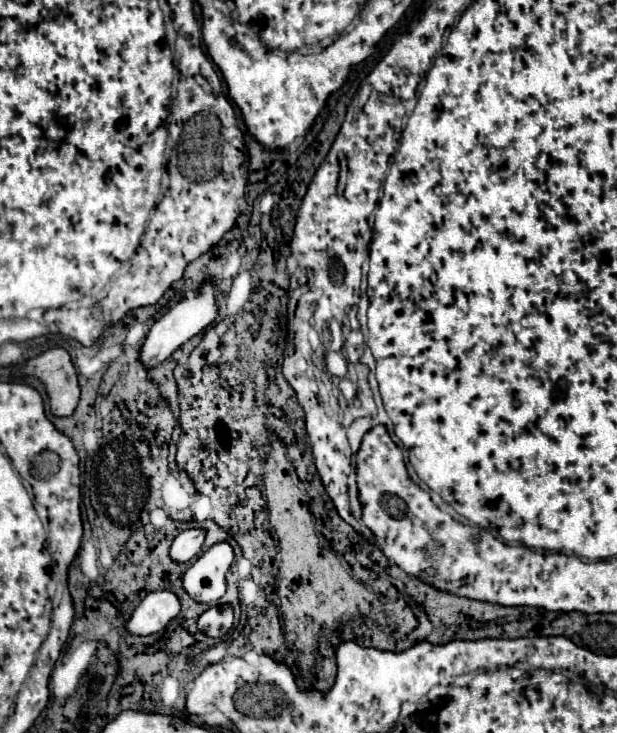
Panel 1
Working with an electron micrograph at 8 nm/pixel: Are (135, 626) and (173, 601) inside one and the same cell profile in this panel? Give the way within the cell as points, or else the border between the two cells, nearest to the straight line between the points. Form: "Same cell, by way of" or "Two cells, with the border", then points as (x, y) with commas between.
Same cell, by way of (151, 605)

